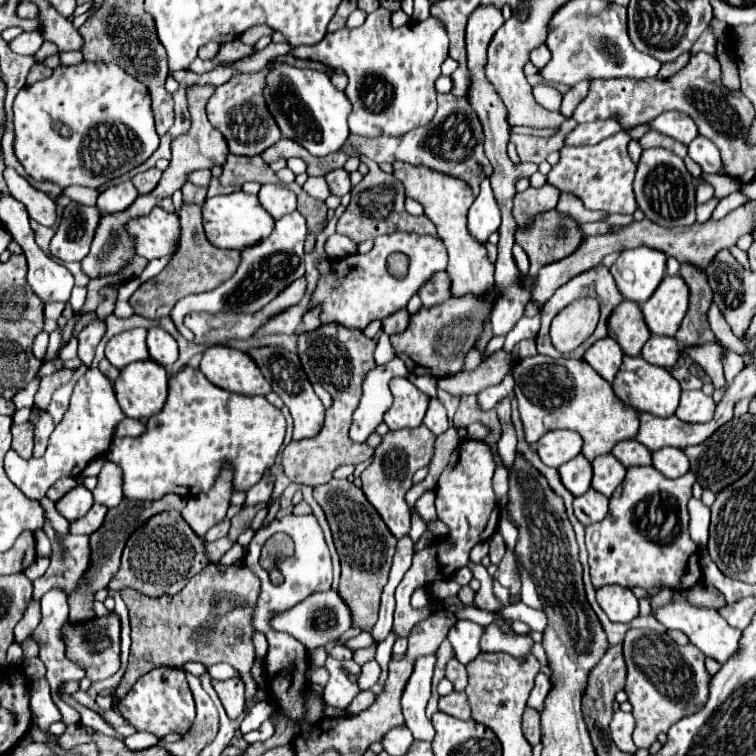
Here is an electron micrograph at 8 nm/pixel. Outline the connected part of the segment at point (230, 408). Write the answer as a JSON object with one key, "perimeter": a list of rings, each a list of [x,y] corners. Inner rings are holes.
{"perimeter":[[[184,367],[170,377],[168,401],[158,415],[148,419],[146,435],[138,439],[114,437],[108,459],[124,471],[126,499],[150,501],[162,499],[168,493],[190,499],[214,485],[224,461],[232,461],[234,465],[234,489],[248,491],[274,465],[284,435],[286,419],[266,397],[246,399],[222,391],[208,383],[200,369]]]}

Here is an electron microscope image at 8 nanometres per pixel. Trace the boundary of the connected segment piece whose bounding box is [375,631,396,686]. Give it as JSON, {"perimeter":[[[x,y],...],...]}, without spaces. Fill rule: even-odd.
{"perimeter":[[[391,631],[388,637],[378,644],[376,649],[375,659],[379,663],[381,668],[380,679],[378,680],[378,684],[380,686],[384,686],[386,679],[388,677],[388,664],[391,660],[392,647],[396,640],[396,635],[394,631]]]}

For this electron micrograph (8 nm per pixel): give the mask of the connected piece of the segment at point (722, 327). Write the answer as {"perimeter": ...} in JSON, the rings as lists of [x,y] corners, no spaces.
{"perimeter":[[[714,303],[710,305],[708,319],[710,319],[710,327],[712,327],[712,331],[714,331],[714,335],[716,335],[718,341],[722,341],[726,347],[734,349],[738,355],[744,355],[746,353],[744,343],[738,341],[738,339],[734,339],[734,333],[730,331],[730,327],[726,327],[726,323],[722,319],[722,313],[718,311],[718,307],[714,307]]]}

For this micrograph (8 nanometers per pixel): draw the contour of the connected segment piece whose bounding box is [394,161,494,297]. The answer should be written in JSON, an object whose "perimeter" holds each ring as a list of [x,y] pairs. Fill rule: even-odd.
{"perimeter":[[[396,161],[394,177],[402,181],[406,195],[424,205],[426,217],[436,225],[440,239],[448,249],[448,269],[446,273],[452,279],[452,295],[462,297],[466,293],[484,293],[494,283],[494,265],[486,257],[486,247],[474,243],[470,233],[466,231],[466,213],[474,201],[472,189],[464,179],[456,179],[446,173],[438,173],[424,165],[410,165]]]}

